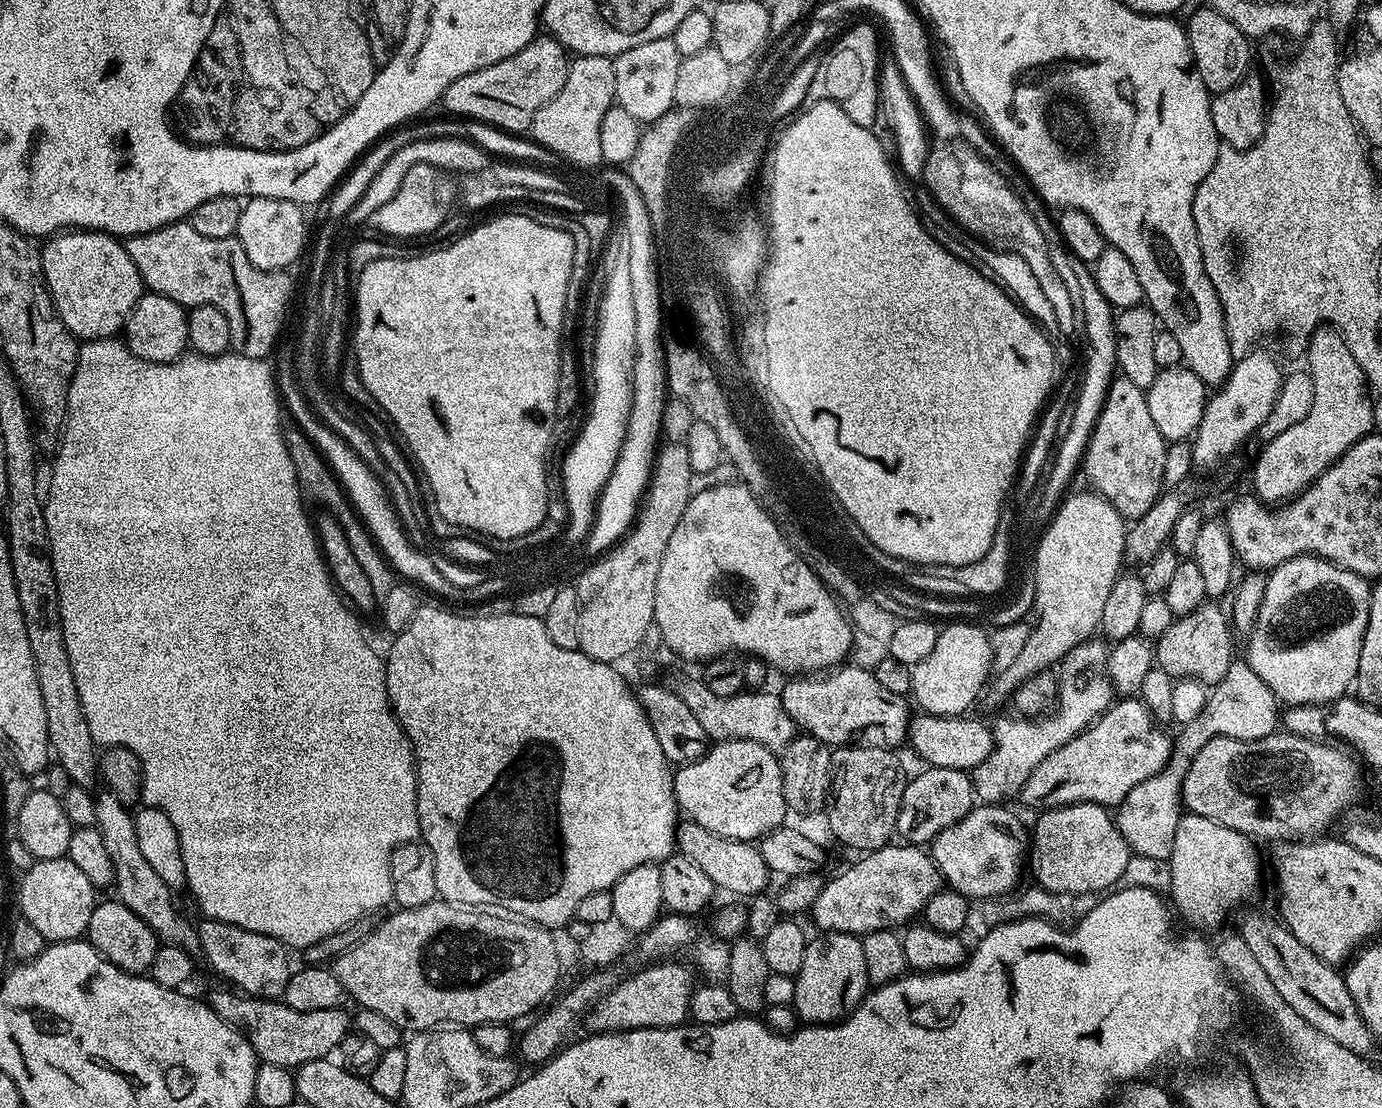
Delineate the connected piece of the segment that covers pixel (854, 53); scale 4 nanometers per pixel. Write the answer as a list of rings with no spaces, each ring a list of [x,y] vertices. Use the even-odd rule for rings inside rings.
[[[856,24],[845,36],[840,36],[836,41],[831,41],[832,49],[825,56],[819,57],[820,65],[814,74],[814,82],[810,82],[809,97],[813,101],[832,100],[848,115],[850,122],[858,122],[858,126],[872,128],[878,120],[880,112],[880,85],[878,83],[878,69],[882,59],[882,51],[876,45],[876,32],[868,24]]]

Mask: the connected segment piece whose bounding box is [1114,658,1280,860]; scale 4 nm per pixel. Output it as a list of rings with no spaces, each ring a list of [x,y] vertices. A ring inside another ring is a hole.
[[[1235,659],[1226,674],[1211,687],[1203,710],[1190,722],[1181,725],[1173,739],[1173,752],[1158,773],[1140,782],[1117,807],[1114,819],[1119,832],[1135,854],[1168,860],[1173,854],[1174,835],[1182,815],[1181,786],[1189,772],[1192,759],[1216,736],[1238,738],[1239,741],[1256,741],[1271,736],[1280,722],[1280,703],[1266,682],[1254,673],[1246,660]]]

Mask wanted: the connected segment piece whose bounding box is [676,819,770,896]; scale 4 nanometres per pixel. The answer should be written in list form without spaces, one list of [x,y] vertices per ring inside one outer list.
[[[685,819],[676,830],[676,852],[690,858],[690,862],[698,862],[710,882],[721,893],[733,892],[736,896],[756,896],[768,884],[770,873],[766,866],[766,858],[762,858],[759,847],[746,840],[722,838],[722,834],[713,834],[706,826],[698,826],[698,822]]]

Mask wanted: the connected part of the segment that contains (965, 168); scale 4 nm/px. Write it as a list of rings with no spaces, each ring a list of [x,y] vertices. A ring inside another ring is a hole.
[[[940,134],[934,140],[934,147],[928,157],[928,163],[924,165],[922,179],[928,183],[932,196],[941,204],[943,211],[951,216],[965,232],[972,233],[977,240],[999,249],[1001,252],[1018,254],[1029,263],[1041,289],[1045,291],[1050,306],[1054,308],[1054,316],[1058,321],[1059,332],[1064,337],[1073,339],[1077,335],[1074,322],[1073,306],[1070,294],[1063,285],[1062,278],[1058,277],[1050,261],[1048,244],[1038,230],[1037,224],[1030,224],[1030,220],[1024,216],[1024,212],[1018,210],[1020,218],[1010,218],[1004,214],[1004,208],[1000,208],[1000,178],[1005,173],[993,161],[986,159],[974,146],[967,144],[952,134]]]

